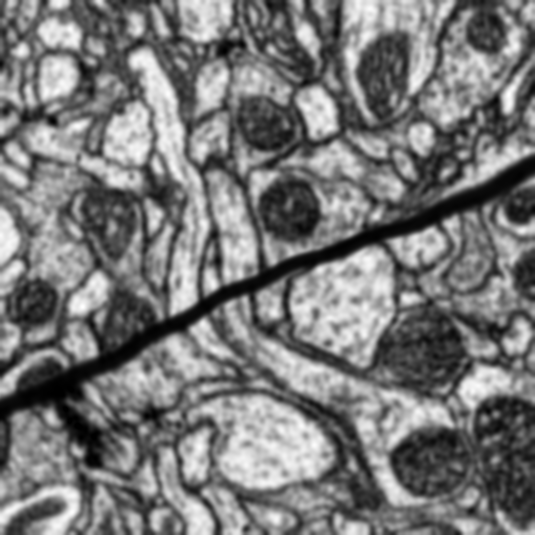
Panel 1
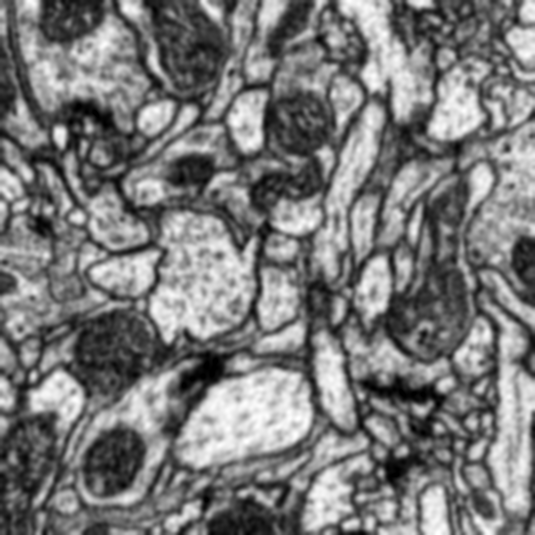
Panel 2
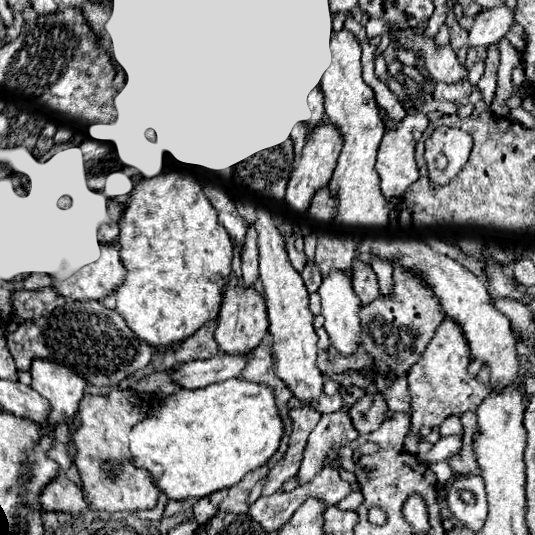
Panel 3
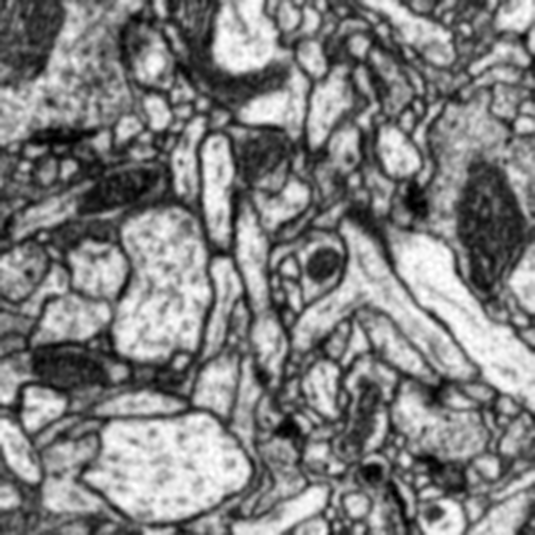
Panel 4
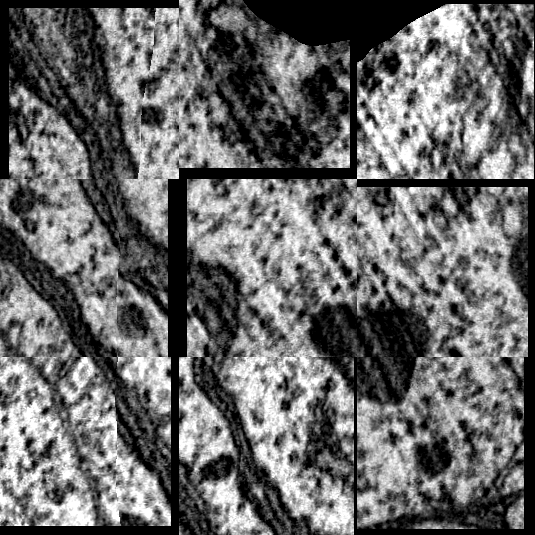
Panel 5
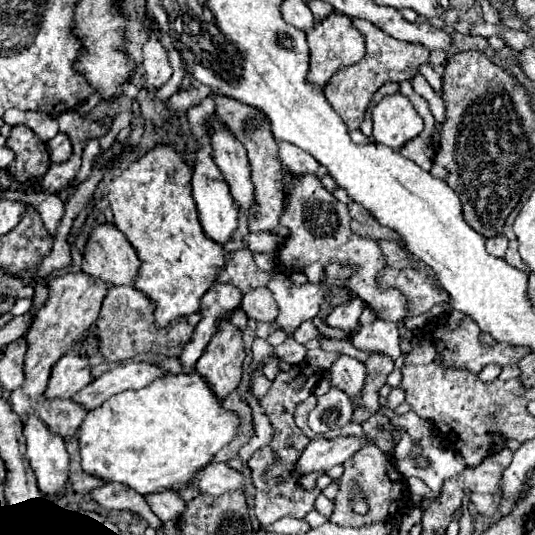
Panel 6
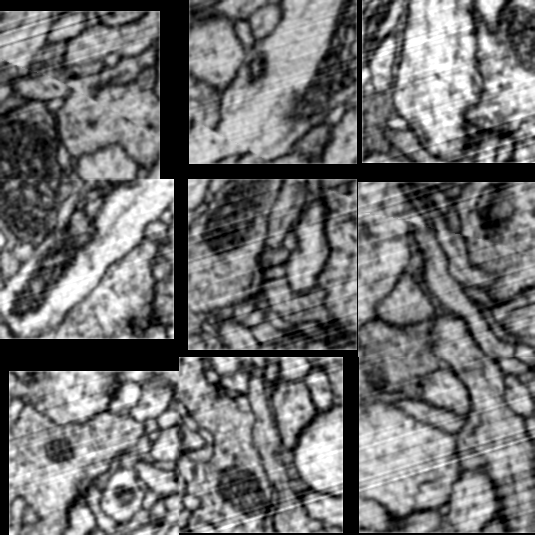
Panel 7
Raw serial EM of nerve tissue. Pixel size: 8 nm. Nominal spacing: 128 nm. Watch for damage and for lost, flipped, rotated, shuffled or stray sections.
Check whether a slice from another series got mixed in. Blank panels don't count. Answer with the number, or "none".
5

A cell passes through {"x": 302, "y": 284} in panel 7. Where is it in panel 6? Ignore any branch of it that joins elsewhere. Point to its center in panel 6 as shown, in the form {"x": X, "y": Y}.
{"x": 218, "y": 213}

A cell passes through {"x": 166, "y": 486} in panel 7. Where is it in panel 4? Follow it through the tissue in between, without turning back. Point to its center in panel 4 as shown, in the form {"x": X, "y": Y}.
{"x": 257, "y": 530}

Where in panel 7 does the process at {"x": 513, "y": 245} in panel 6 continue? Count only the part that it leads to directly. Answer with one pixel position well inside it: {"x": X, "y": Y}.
{"x": 9, "y": 265}

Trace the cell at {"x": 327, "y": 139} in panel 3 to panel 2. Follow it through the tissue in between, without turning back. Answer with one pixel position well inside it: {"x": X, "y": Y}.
{"x": 362, "y": 147}

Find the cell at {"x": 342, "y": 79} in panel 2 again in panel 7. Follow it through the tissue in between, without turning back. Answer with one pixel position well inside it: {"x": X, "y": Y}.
{"x": 266, "y": 18}

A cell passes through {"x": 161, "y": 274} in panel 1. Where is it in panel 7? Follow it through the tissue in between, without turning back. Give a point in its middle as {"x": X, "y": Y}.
{"x": 193, "y": 345}

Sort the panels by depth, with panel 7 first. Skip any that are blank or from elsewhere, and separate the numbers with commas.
7, 6, 4, 3, 2, 1

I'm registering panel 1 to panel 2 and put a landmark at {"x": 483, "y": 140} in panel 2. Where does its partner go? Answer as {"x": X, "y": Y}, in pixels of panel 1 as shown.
{"x": 98, "y": 176}

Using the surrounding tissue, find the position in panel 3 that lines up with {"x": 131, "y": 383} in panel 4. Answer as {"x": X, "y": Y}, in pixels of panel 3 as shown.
{"x": 149, "y": 359}

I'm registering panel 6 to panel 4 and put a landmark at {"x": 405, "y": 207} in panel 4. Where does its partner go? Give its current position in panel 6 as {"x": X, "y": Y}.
{"x": 414, "y": 162}

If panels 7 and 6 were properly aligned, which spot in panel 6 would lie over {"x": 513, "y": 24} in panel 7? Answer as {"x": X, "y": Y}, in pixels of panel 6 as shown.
{"x": 29, "y": 8}

